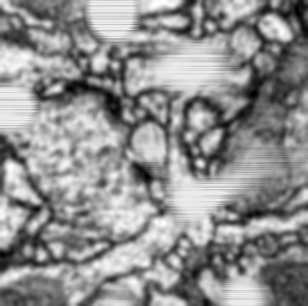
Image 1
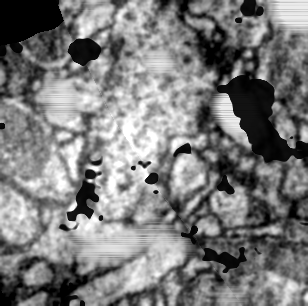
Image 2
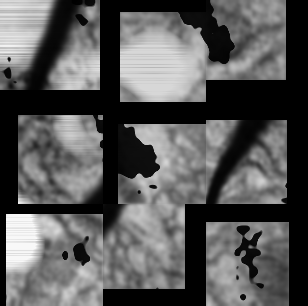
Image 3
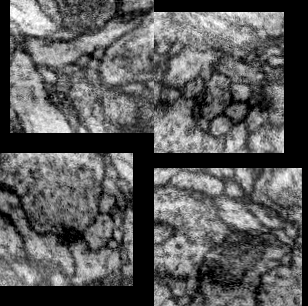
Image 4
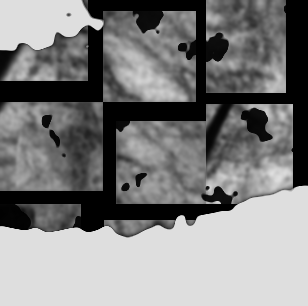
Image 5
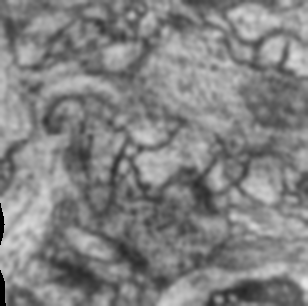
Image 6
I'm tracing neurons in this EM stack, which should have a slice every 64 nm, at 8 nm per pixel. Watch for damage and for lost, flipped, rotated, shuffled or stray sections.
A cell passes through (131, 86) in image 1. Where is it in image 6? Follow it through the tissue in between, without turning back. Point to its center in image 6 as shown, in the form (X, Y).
(262, 185)

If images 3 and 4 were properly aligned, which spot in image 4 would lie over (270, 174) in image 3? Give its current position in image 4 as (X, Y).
(25, 231)

